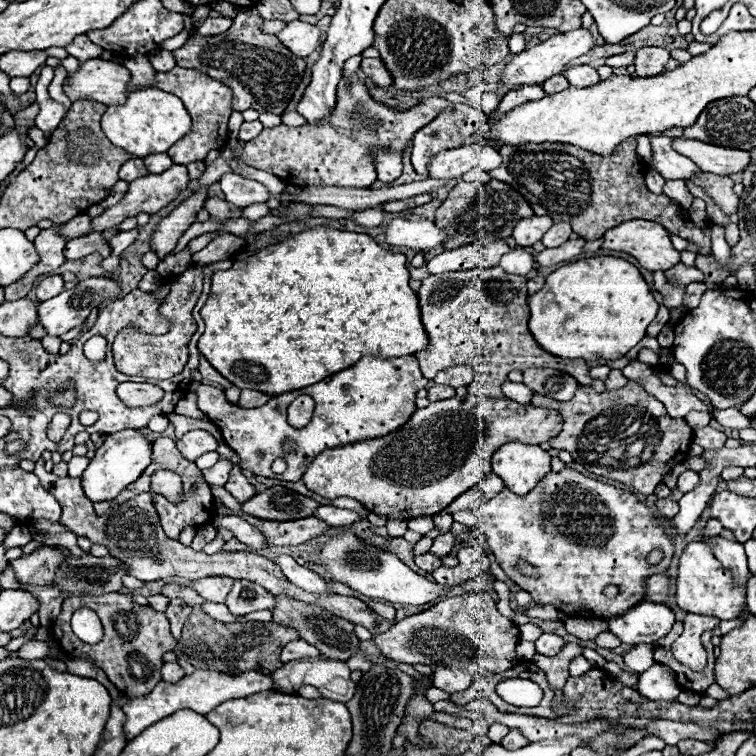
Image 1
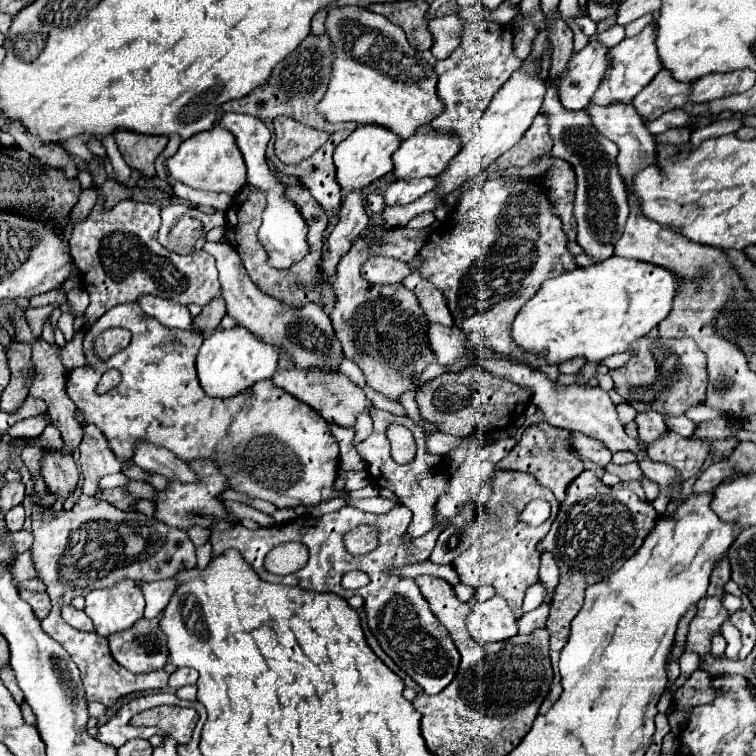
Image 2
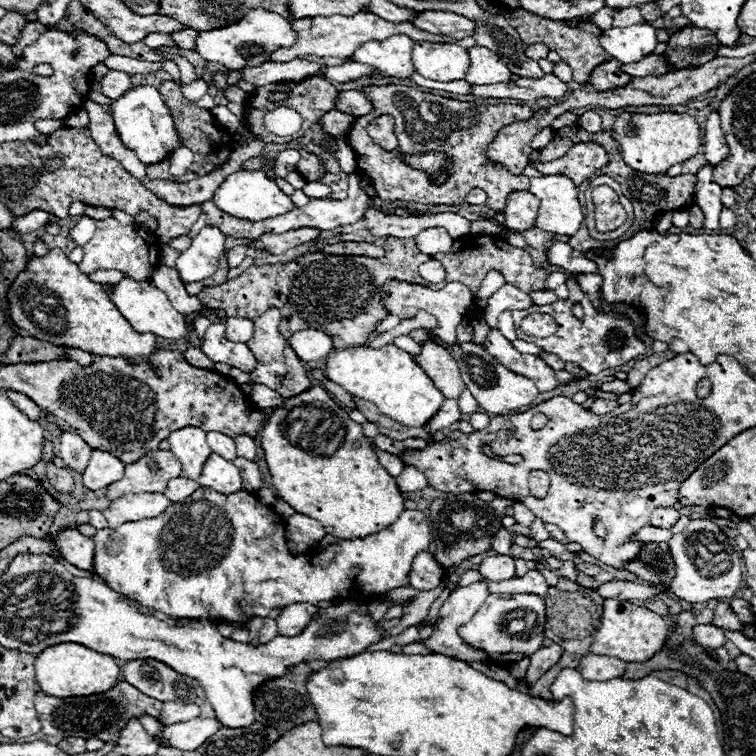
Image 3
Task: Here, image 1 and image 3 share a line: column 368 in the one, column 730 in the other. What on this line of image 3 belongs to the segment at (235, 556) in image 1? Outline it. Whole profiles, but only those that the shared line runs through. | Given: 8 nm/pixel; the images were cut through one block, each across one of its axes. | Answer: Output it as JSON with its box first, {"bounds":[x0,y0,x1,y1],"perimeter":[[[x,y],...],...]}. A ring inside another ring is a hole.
{"bounds":[712,602,742,630],"perimeter":[[[722,602],[714,610],[712,624],[716,624],[716,628],[724,628],[724,630],[742,630],[742,622],[738,620],[738,616],[732,612],[732,608],[728,604],[722,604]]]}

